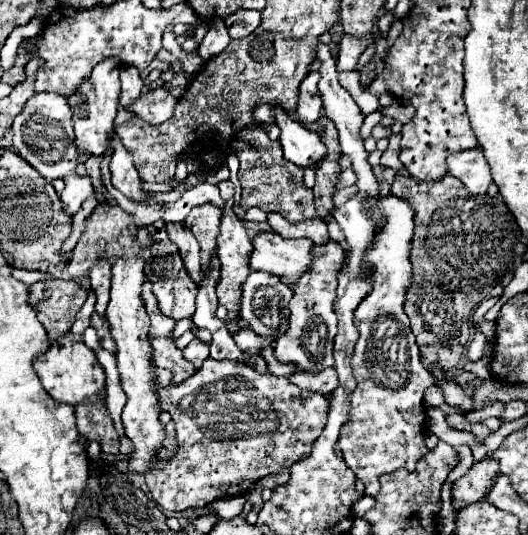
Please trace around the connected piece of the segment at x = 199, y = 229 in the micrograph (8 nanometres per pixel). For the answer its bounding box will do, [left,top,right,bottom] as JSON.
[183,203,221,275]

